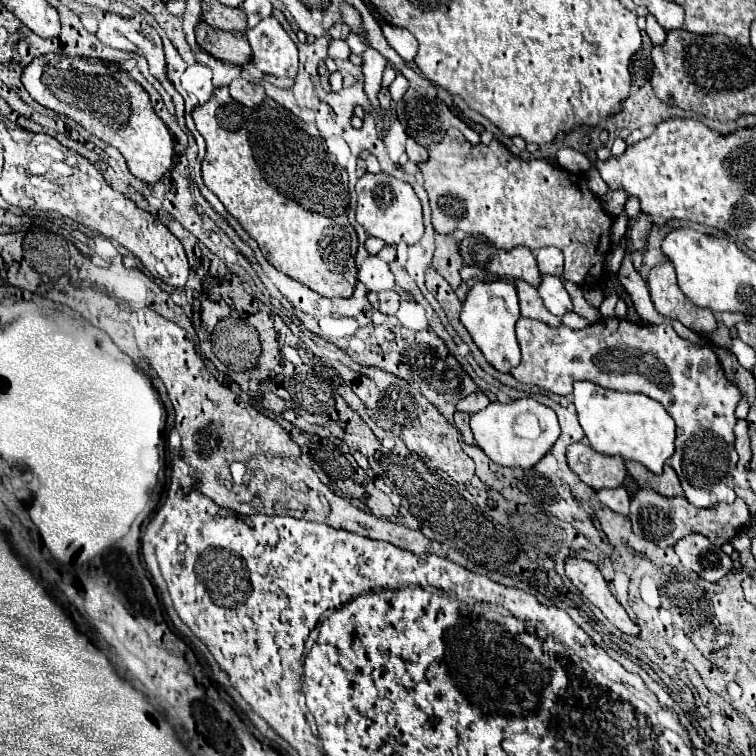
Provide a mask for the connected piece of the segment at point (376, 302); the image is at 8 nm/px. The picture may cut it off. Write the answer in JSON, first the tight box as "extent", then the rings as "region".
{"extent":[368,289,400,315],"region":[[[392,289],[382,291],[382,293],[368,291],[368,301],[376,311],[386,313],[386,315],[394,315],[398,311],[398,307],[400,307],[400,295],[396,291],[392,291]]]}

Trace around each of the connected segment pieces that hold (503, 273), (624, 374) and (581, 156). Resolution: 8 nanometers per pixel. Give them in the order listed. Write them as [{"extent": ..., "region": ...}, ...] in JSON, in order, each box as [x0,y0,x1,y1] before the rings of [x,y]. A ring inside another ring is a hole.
[{"extent":[460,235,542,287],"region":[[[466,235],[460,243],[460,253],[466,265],[486,269],[500,277],[522,279],[532,287],[540,285],[542,275],[528,247],[514,247],[512,251],[504,251],[482,235]]]},{"extent":[510,317,740,507],"region":[[[520,317],[516,323],[516,335],[520,339],[522,361],[510,371],[516,381],[536,385],[556,395],[570,395],[574,381],[592,381],[606,389],[618,389],[628,393],[644,393],[662,403],[670,417],[676,421],[676,451],[670,457],[670,465],[678,473],[686,499],[696,507],[714,507],[720,501],[732,503],[736,499],[732,485],[732,469],[736,467],[738,453],[734,449],[734,409],[740,401],[740,389],[732,383],[714,351],[704,345],[694,345],[688,339],[676,335],[670,325],[636,325],[626,319],[608,317],[574,331],[570,327],[548,327],[542,321]]]},{"extent":[558,149,592,173],"region":[[[560,149],[558,151],[558,163],[566,169],[566,171],[572,171],[572,173],[578,173],[578,171],[588,171],[592,167],[592,161],[588,159],[586,153],[578,153],[574,149]]]}]

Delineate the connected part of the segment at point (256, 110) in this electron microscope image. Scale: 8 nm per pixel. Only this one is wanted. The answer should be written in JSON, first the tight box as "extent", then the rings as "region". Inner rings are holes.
{"extent":[192,87,358,297],"region":[[[216,87],[210,101],[198,105],[192,117],[198,133],[206,139],[206,157],[202,161],[204,185],[258,243],[264,257],[278,271],[308,285],[322,297],[350,297],[358,281],[354,265],[358,237],[346,219],[350,191],[346,187],[332,187],[332,183],[320,187],[318,171],[326,171],[326,181],[334,179],[334,185],[344,181],[342,167],[326,151],[318,127],[310,119],[302,123],[304,155],[298,155],[292,109],[280,107],[270,97],[260,107],[244,107],[230,97],[228,87]],[[282,131],[286,133],[282,135]],[[296,169],[300,171],[296,173]]]}

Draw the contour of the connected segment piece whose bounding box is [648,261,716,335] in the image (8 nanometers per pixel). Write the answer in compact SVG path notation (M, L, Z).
M670 261L658 263L648 273L648 287L652 301L658 309L658 313L678 319L688 329L694 329L696 333L710 335L716 329L716 319L708 309L696 307L678 287L676 273Z

